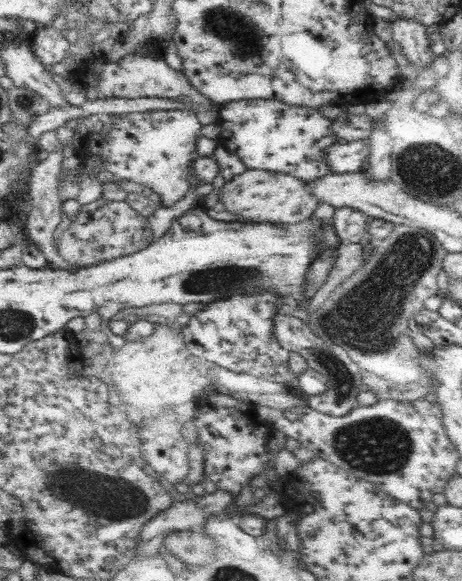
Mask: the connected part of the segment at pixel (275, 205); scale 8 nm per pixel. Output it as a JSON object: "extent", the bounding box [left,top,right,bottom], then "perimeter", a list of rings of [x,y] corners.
{"extent":[216,168,321,223],"perimeter":[[[246,168],[232,180],[217,183],[216,190],[219,190],[220,202],[226,205],[228,212],[235,213],[238,220],[243,217],[257,222],[294,223],[310,218],[321,204],[310,180],[283,171]]]}

